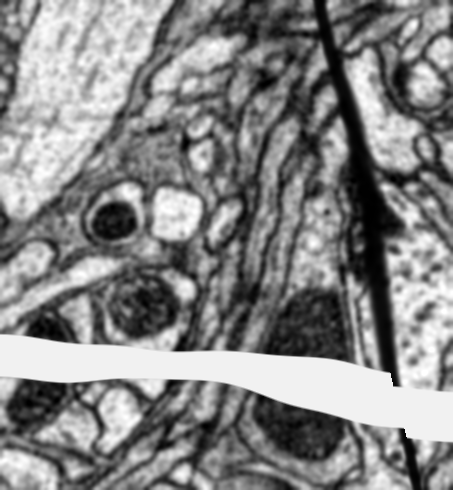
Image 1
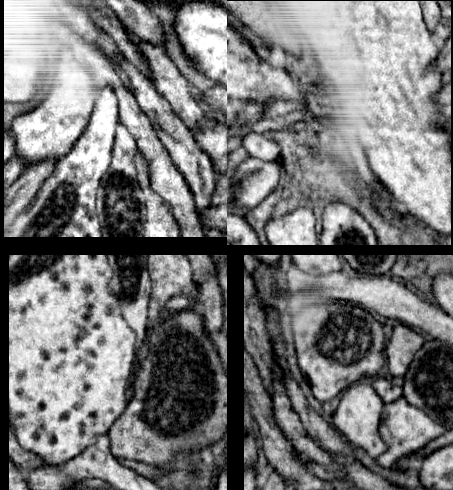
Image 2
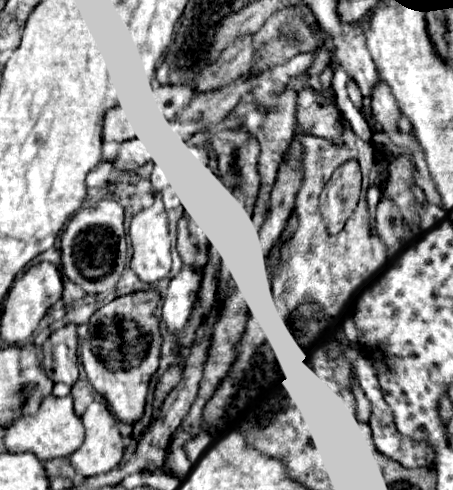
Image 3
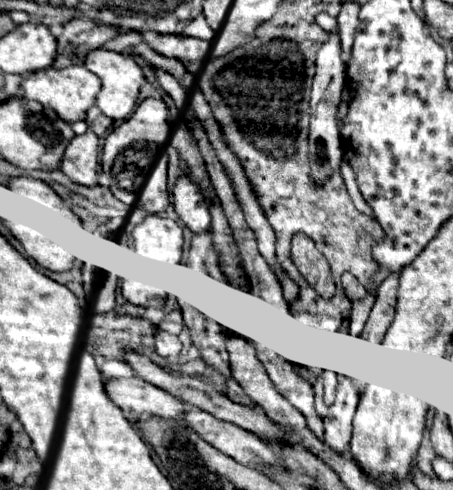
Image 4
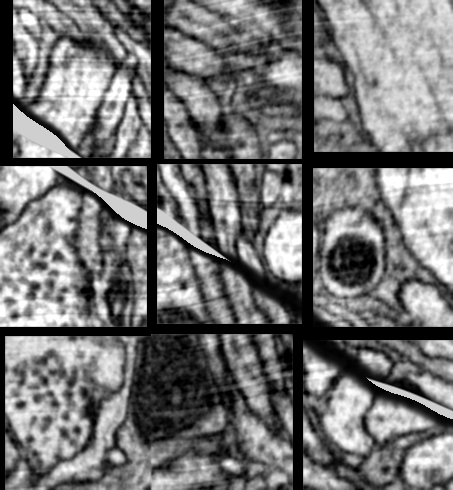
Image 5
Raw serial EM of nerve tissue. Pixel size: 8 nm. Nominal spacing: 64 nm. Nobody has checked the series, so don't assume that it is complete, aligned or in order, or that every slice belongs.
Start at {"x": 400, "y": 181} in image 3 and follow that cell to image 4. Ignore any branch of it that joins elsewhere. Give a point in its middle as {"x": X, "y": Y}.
{"x": 260, "y": 88}

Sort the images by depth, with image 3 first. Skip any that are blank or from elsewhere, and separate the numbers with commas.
3, 4, 5, 1, 2

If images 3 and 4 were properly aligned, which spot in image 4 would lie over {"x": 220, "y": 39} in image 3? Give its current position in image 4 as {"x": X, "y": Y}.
{"x": 205, "y": 451}

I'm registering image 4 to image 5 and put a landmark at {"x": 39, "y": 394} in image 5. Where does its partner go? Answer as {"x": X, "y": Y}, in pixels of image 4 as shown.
{"x": 402, "y": 65}

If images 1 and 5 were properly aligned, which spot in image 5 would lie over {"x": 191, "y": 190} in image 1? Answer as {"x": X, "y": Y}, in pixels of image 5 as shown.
{"x": 276, "y": 224}

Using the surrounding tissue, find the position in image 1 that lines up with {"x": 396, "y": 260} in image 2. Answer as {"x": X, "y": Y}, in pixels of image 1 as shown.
{"x": 86, "y": 229}

